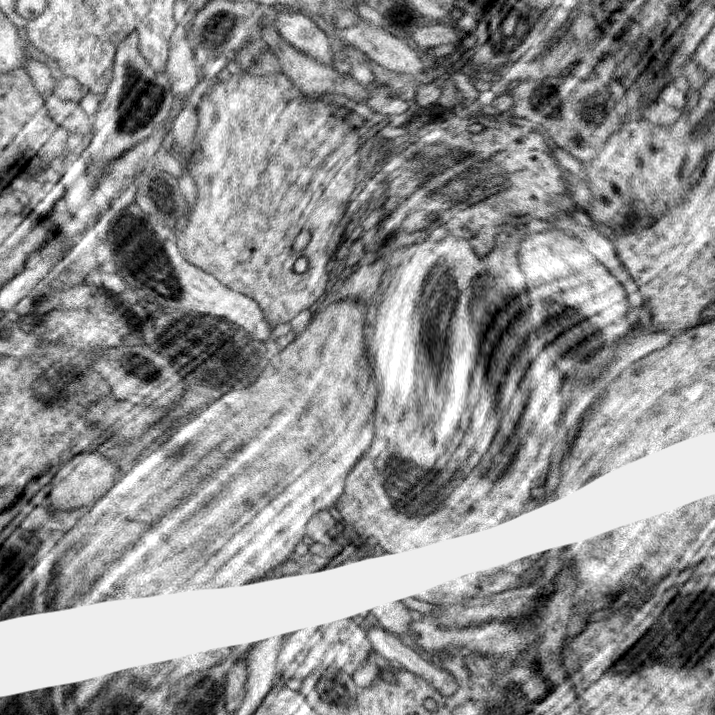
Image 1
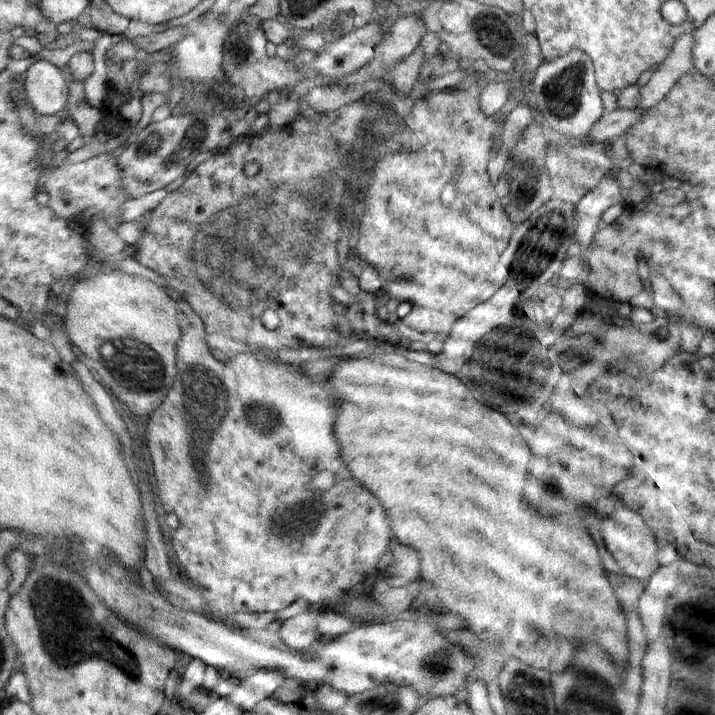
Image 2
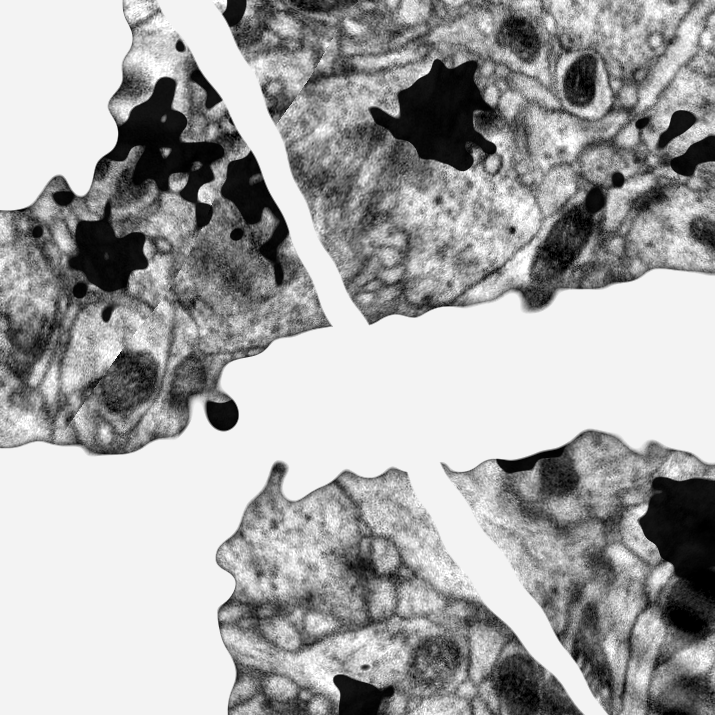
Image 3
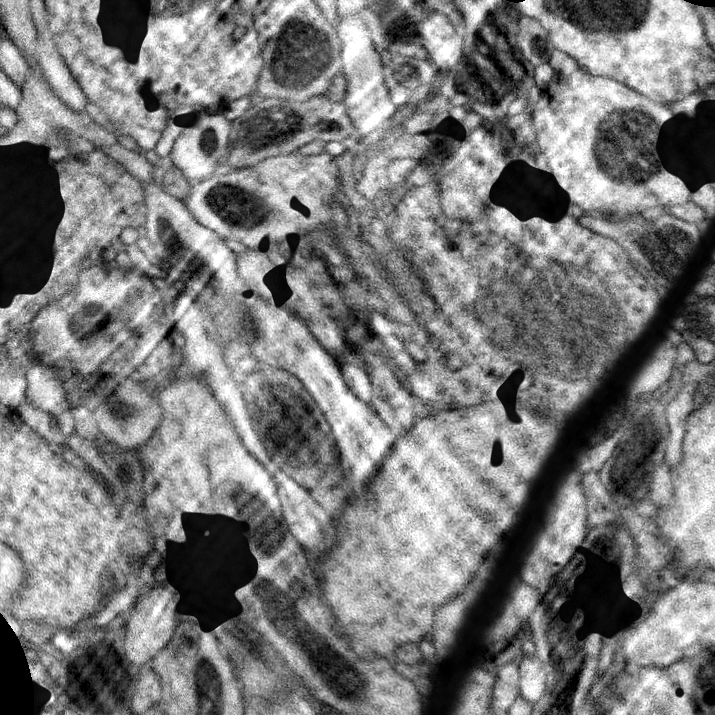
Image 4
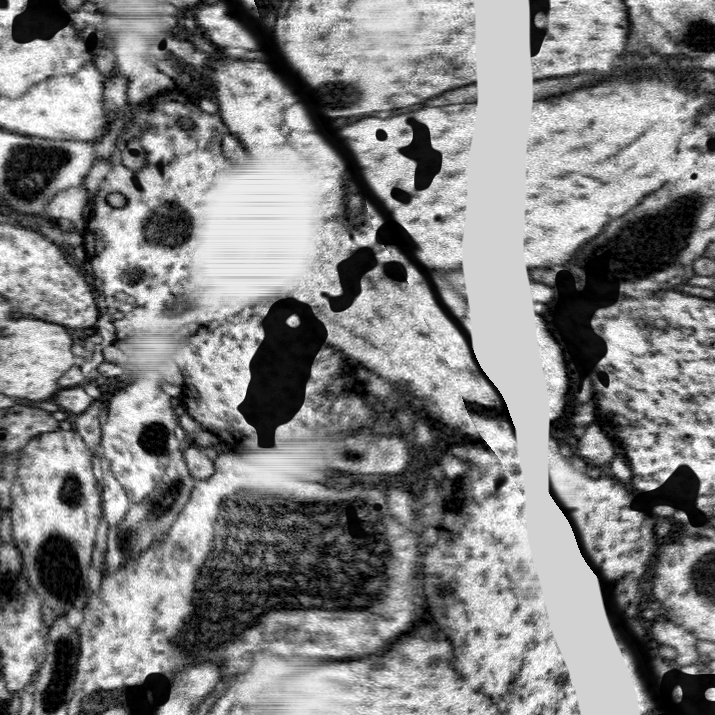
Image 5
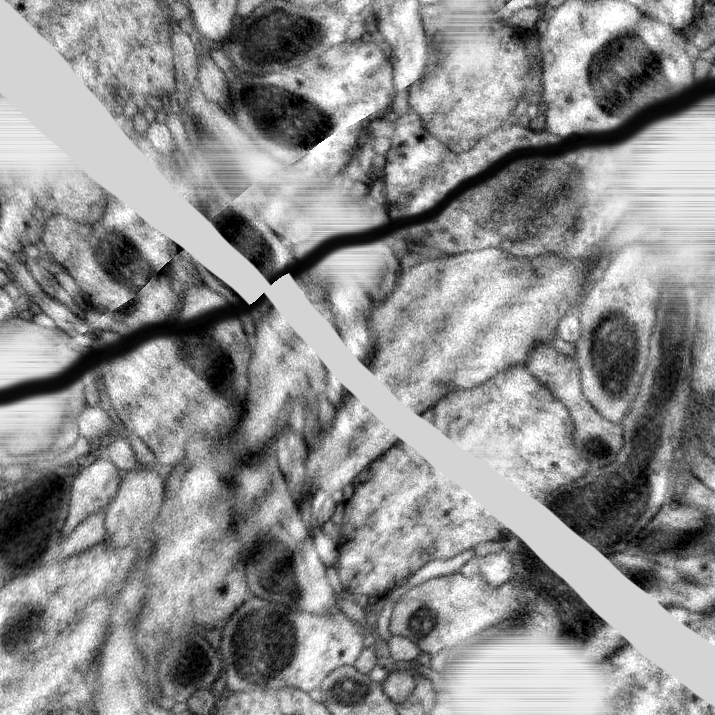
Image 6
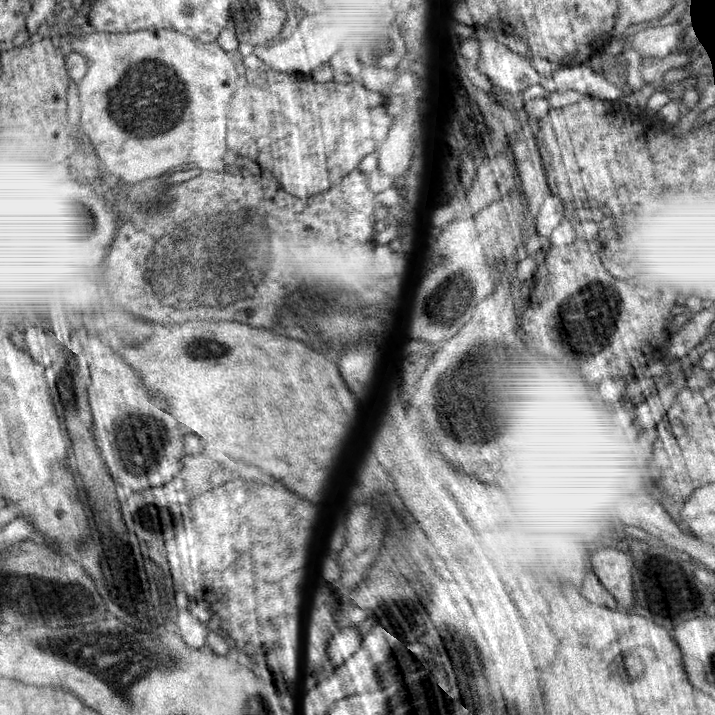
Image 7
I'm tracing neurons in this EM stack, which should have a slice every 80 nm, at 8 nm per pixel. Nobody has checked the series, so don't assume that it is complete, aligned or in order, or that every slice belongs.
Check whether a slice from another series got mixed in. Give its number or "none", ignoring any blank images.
5

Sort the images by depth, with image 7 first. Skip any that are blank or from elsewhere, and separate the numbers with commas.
7, 6, 4, 3, 2, 1

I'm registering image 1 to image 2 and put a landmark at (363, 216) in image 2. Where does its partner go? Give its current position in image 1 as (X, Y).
(352, 164)

